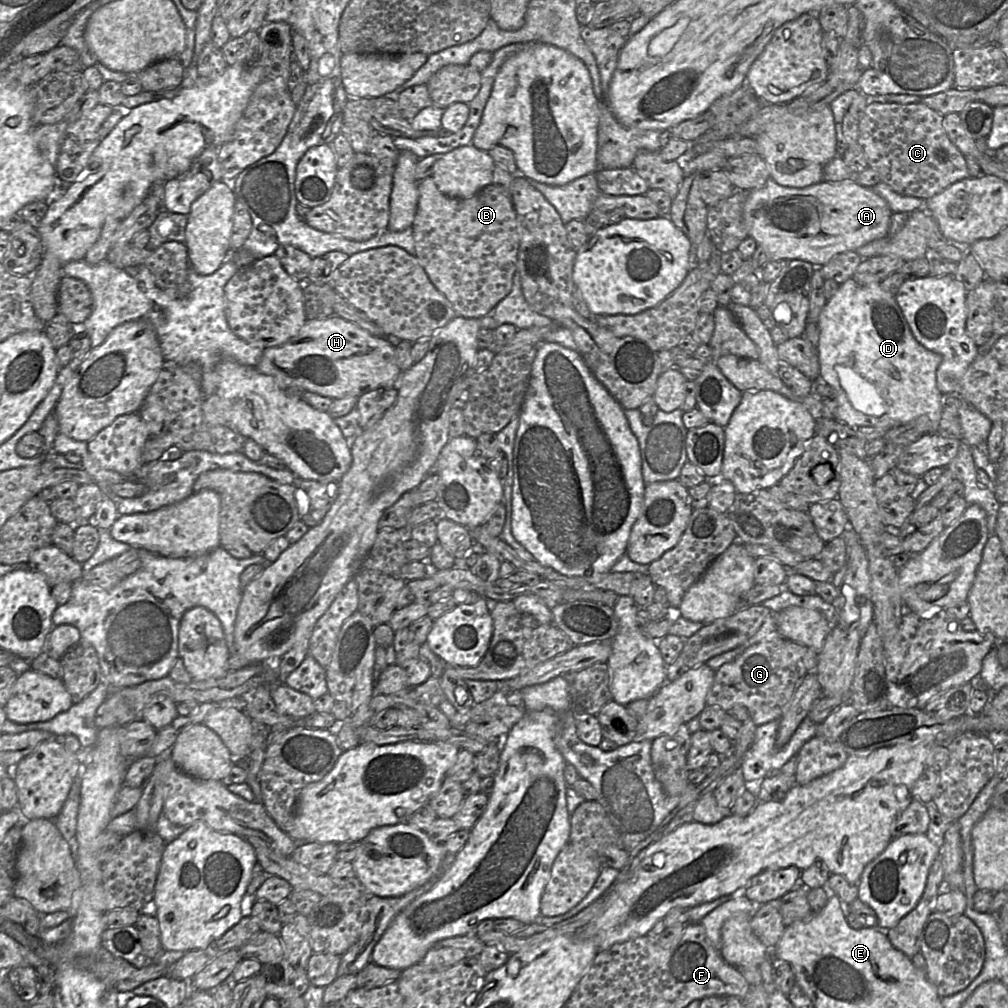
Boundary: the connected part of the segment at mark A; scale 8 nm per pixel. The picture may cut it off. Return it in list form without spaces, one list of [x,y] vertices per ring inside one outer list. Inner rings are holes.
[[[770,178],[762,187],[748,192],[743,206],[748,235],[765,250],[769,261],[803,260],[815,267],[824,266],[840,253],[856,251],[869,242],[886,237],[892,213],[881,196],[857,181],[820,181],[808,187],[793,188],[781,186]]]

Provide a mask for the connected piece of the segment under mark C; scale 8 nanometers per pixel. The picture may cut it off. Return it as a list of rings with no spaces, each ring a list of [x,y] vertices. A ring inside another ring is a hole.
[[[919,102],[870,103],[858,124],[858,144],[863,148],[868,166],[875,170],[881,182],[901,195],[928,199],[939,194],[955,182],[969,178],[965,156],[951,142],[944,128],[944,116]]]

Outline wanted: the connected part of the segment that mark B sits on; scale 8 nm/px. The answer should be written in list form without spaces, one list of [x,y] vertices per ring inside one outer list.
[[[429,176],[418,183],[418,194],[418,207],[412,224],[412,229],[416,256],[419,263],[424,268],[435,288],[451,303],[457,316],[464,318],[481,318],[489,314],[496,307],[496,305],[510,293],[512,289],[513,276],[517,270],[520,238],[518,234],[517,215],[509,193],[492,183],[470,198],[452,198],[443,194],[435,184],[433,177]]]

